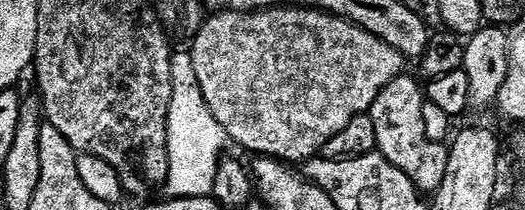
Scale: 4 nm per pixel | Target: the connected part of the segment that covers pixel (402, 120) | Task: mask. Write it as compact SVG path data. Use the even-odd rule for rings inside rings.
M403 73L393 79L376 97L368 114L376 125L378 151L388 162L396 165L418 186L423 193L433 193L442 188L442 182L449 167L450 152L443 144L433 143L425 135L422 106L424 91L410 73Z

